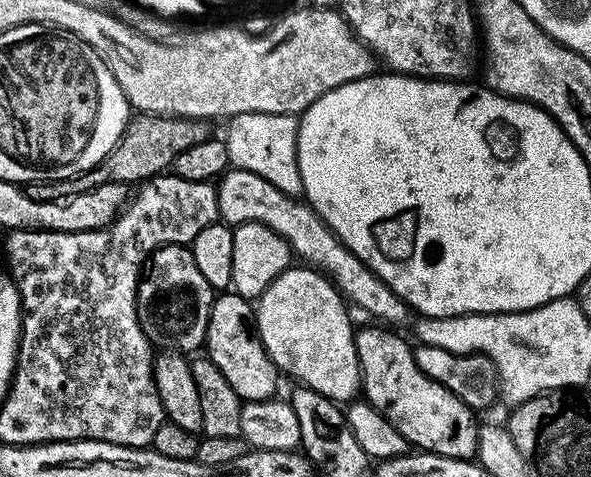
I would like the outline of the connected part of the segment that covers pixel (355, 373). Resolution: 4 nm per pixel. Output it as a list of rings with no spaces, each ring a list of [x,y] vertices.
[[[309,265],[287,267],[256,300],[256,334],[268,357],[272,357],[272,361],[278,366],[279,372],[283,376],[291,375],[292,378],[298,379],[294,381],[301,386],[310,387],[339,405],[349,404],[359,394],[362,385],[362,374],[354,344],[356,327],[350,324],[350,315],[346,310],[348,304],[337,287],[321,271]]]

